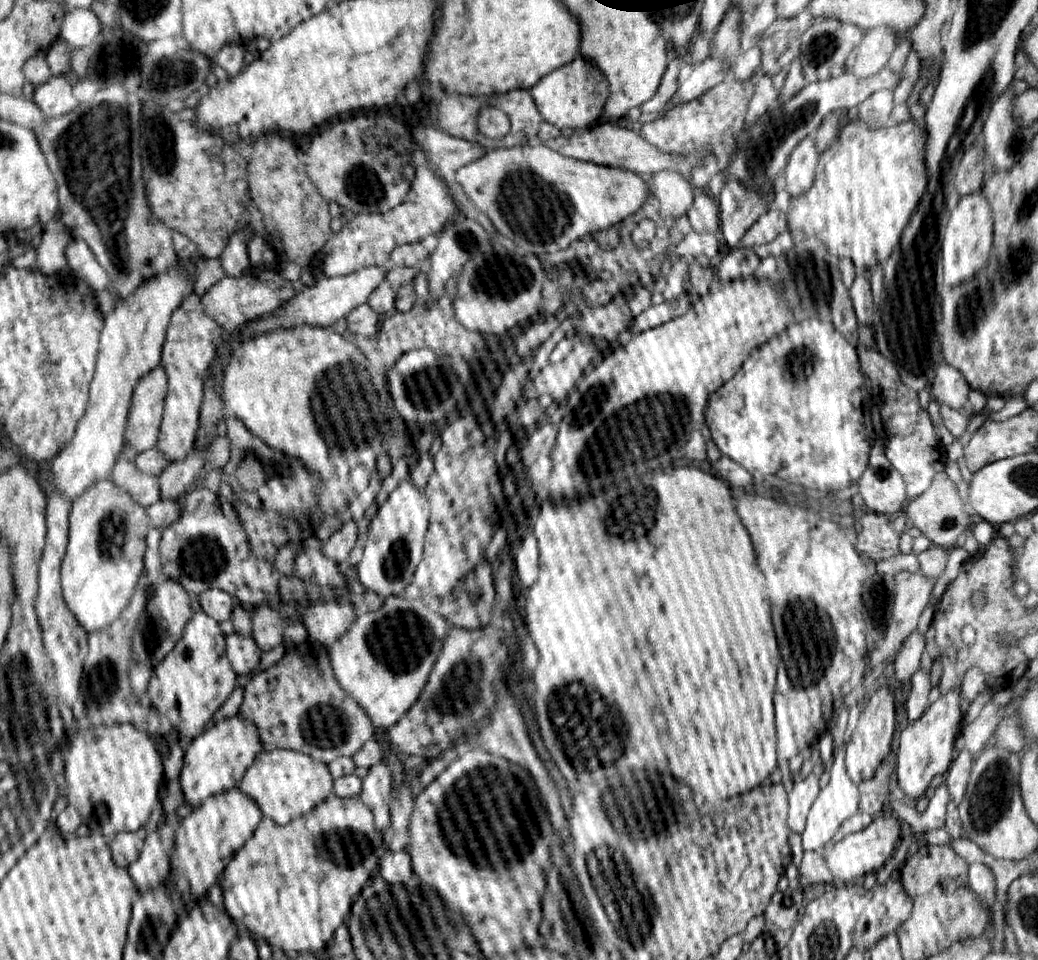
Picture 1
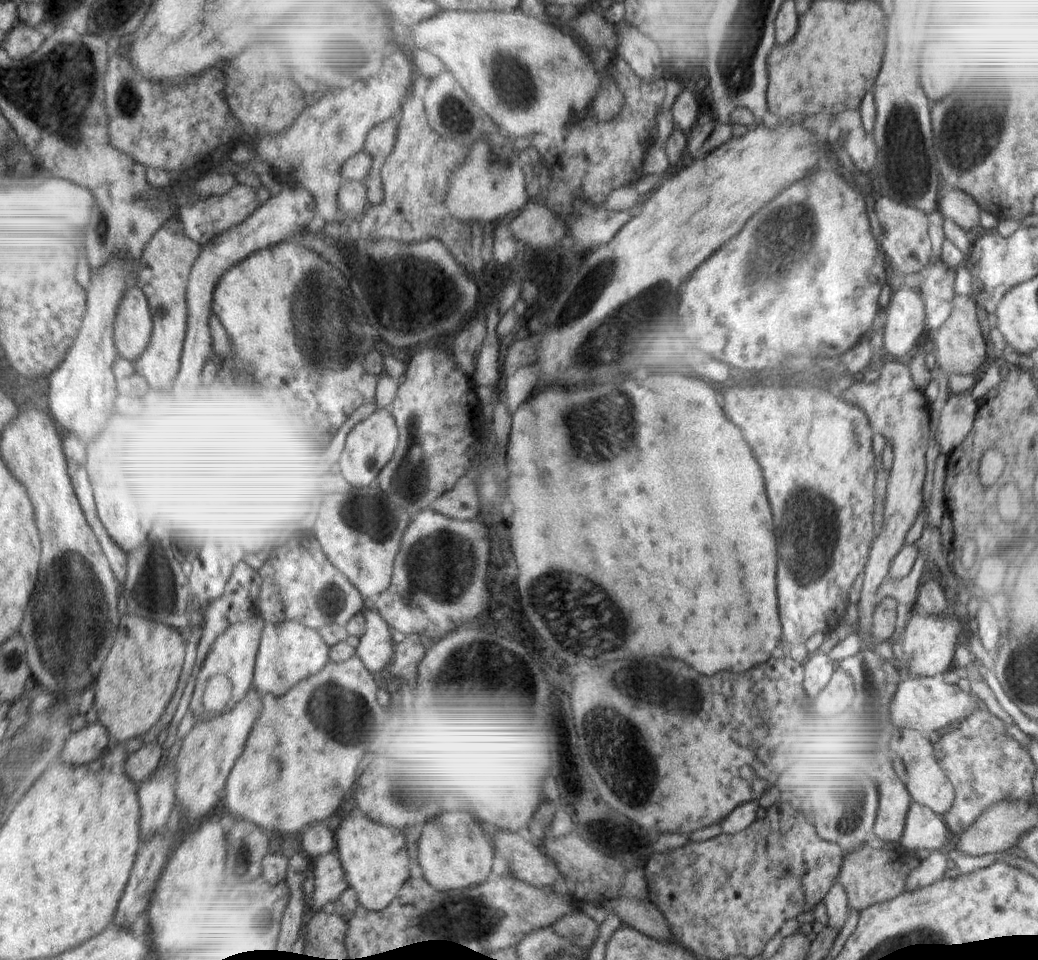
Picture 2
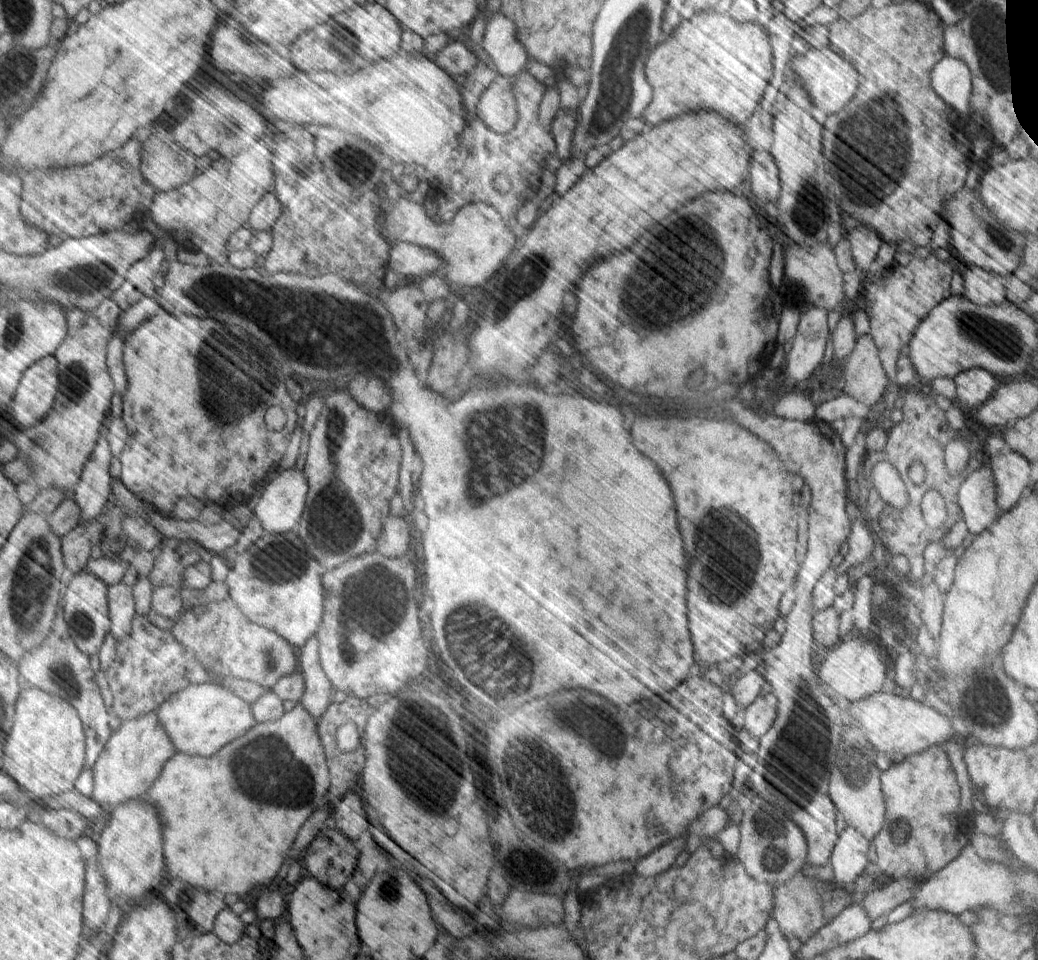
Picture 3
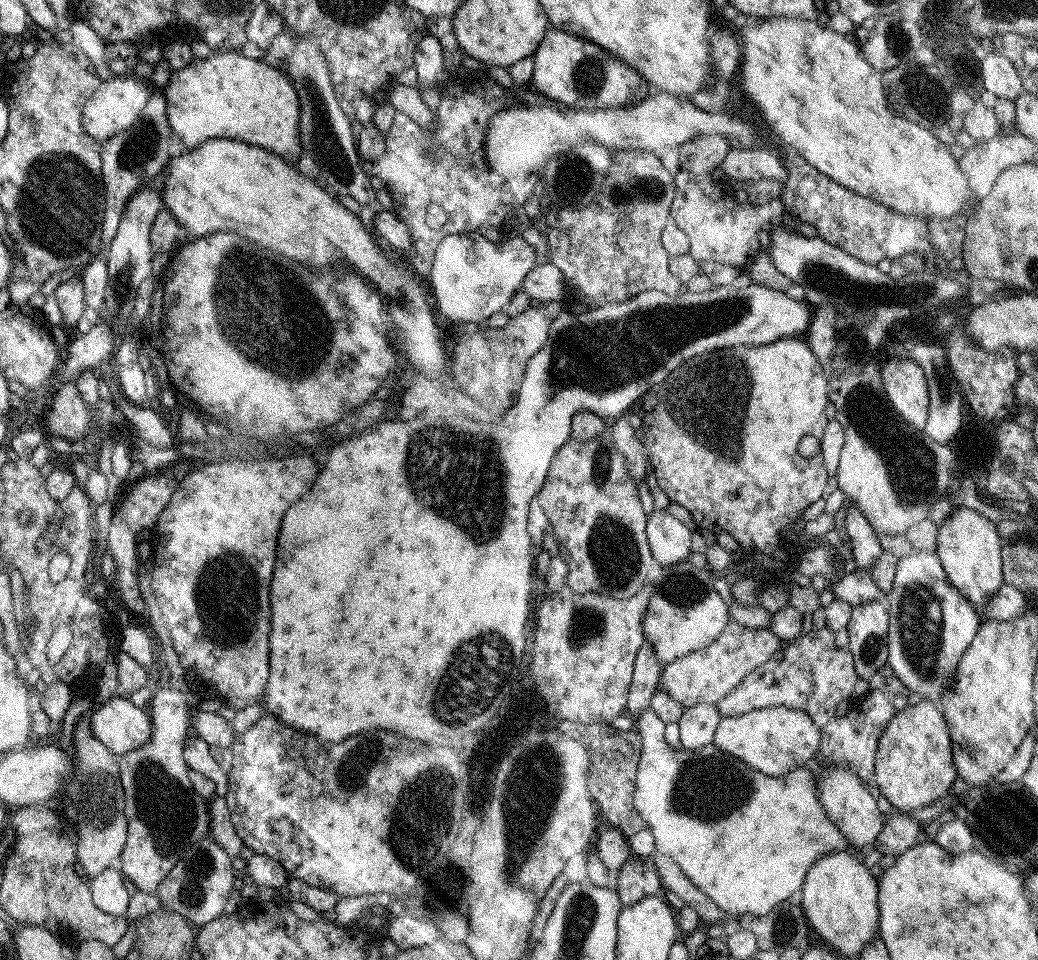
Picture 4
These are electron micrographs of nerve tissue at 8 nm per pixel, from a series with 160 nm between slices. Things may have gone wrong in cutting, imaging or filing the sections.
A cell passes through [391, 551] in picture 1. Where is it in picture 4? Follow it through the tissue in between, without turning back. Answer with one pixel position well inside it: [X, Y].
[669, 542]

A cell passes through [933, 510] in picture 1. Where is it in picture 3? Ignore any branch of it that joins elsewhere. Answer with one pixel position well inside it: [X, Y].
[865, 378]

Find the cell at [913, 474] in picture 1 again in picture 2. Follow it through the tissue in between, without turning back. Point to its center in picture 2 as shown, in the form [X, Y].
[936, 281]

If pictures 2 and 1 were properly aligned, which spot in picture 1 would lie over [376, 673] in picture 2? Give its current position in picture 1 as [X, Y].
[381, 803]

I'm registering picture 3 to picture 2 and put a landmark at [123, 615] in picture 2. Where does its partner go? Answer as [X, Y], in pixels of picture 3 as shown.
[11, 693]

